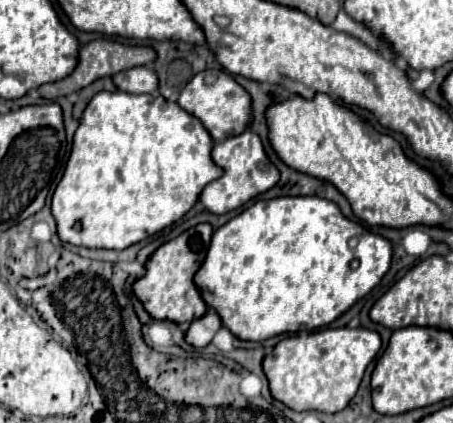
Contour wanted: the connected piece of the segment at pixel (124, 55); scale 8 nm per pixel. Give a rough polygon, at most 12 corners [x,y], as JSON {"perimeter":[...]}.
{"perimeter":[[106,39],[84,45],[66,79],[38,87],[54,101],[100,77],[148,65],[150,47]]}

